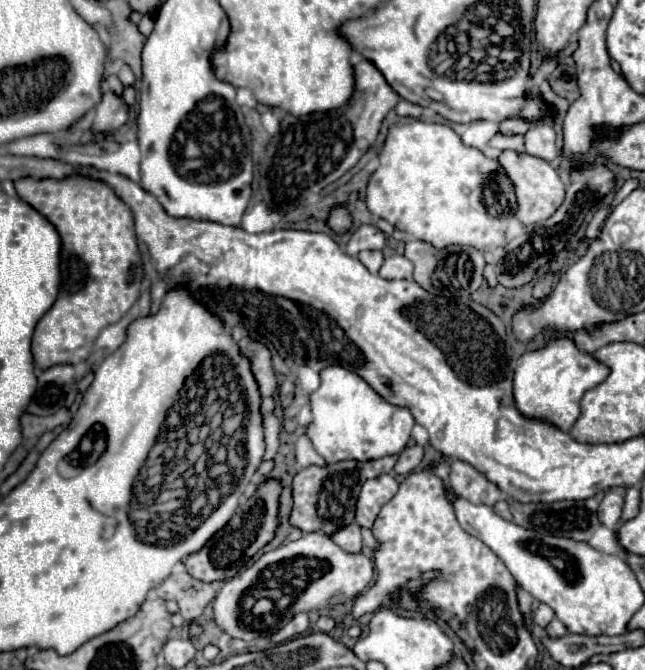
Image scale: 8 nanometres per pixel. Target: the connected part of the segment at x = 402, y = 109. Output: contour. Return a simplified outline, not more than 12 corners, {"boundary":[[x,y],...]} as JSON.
{"boundary":[[399,100],[393,112],[399,116],[419,118],[423,108]]}

